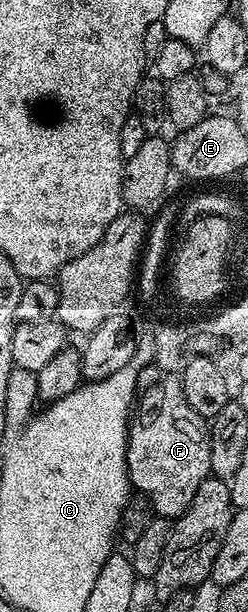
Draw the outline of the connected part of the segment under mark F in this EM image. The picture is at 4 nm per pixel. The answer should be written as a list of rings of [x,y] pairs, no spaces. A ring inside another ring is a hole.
[[[162,371],[159,377],[141,386],[132,410],[130,434],[126,448],[126,462],[131,486],[141,496],[150,500],[150,506],[159,517],[177,519],[186,512],[196,495],[196,487],[204,483],[210,471],[210,426],[207,418],[202,417],[192,407],[188,407],[188,399],[184,399],[182,378],[177,372]]]

